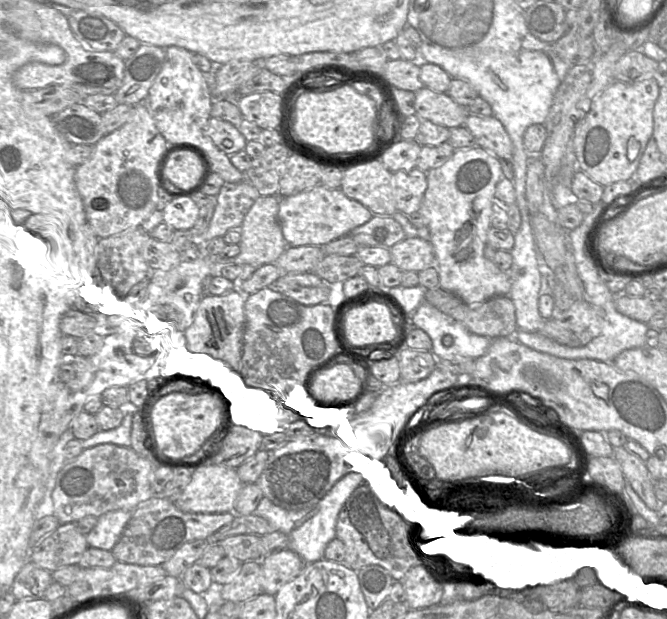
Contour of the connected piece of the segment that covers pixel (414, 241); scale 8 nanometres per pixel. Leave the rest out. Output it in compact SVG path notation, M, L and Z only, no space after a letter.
M406 237L389 250L391 263L402 272L420 272L435 265L434 248L424 237Z

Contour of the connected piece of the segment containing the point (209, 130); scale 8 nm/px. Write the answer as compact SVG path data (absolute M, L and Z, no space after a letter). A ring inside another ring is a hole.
M209 118L205 126L205 135L225 155L231 156L239 151L245 151L246 139L239 129L229 122Z

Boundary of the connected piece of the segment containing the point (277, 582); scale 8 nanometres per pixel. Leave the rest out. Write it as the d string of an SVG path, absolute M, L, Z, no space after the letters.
M291 548L270 553L261 559L262 592L274 595L295 578L306 563Z

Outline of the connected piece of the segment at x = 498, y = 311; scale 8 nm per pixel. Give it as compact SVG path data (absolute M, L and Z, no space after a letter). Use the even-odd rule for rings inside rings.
M438 287L426 290L425 301L461 322L470 332L477 335L500 338L513 335L517 330L515 306L509 296L496 296L477 305L468 305L456 294Z

